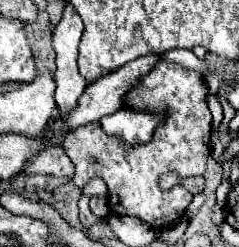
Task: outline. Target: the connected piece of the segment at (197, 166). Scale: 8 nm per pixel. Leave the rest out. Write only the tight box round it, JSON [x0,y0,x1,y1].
[62,63,212,229]

